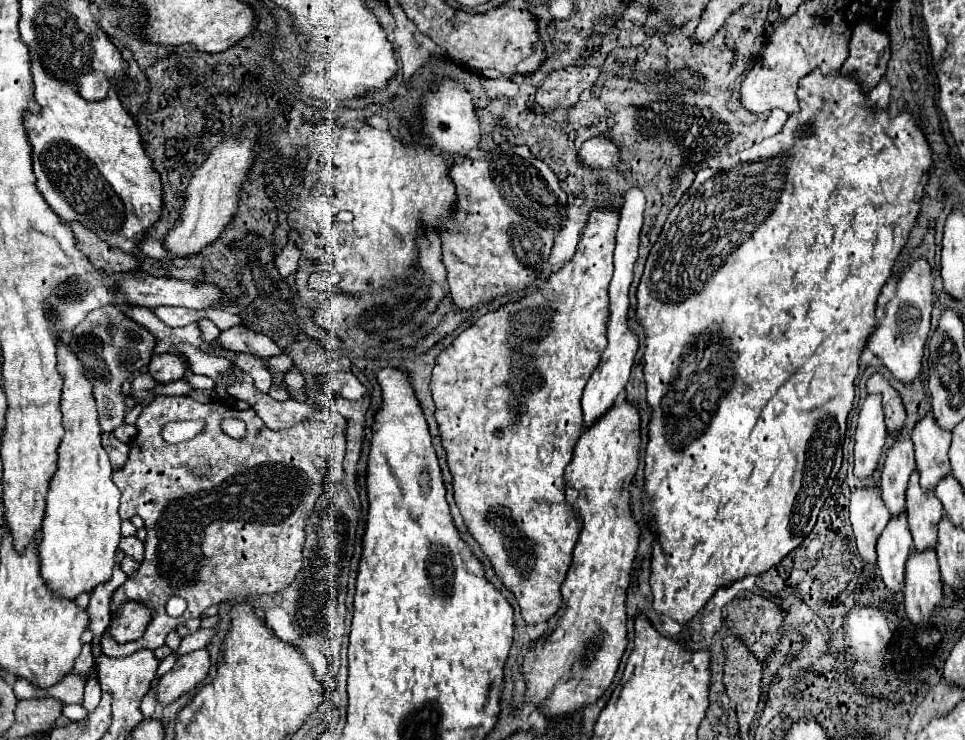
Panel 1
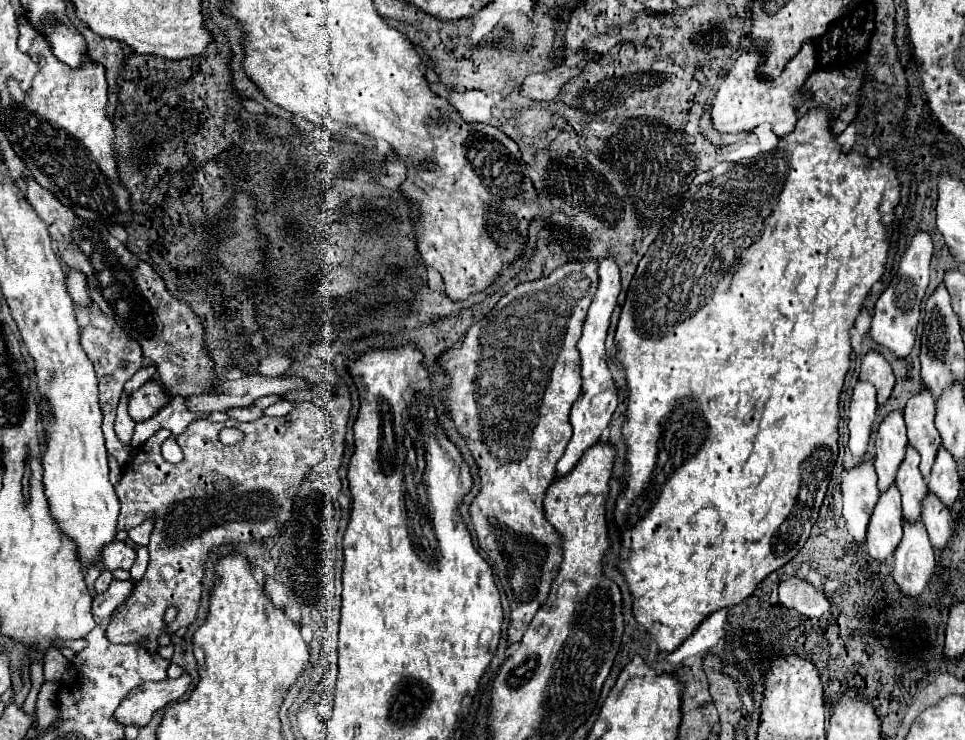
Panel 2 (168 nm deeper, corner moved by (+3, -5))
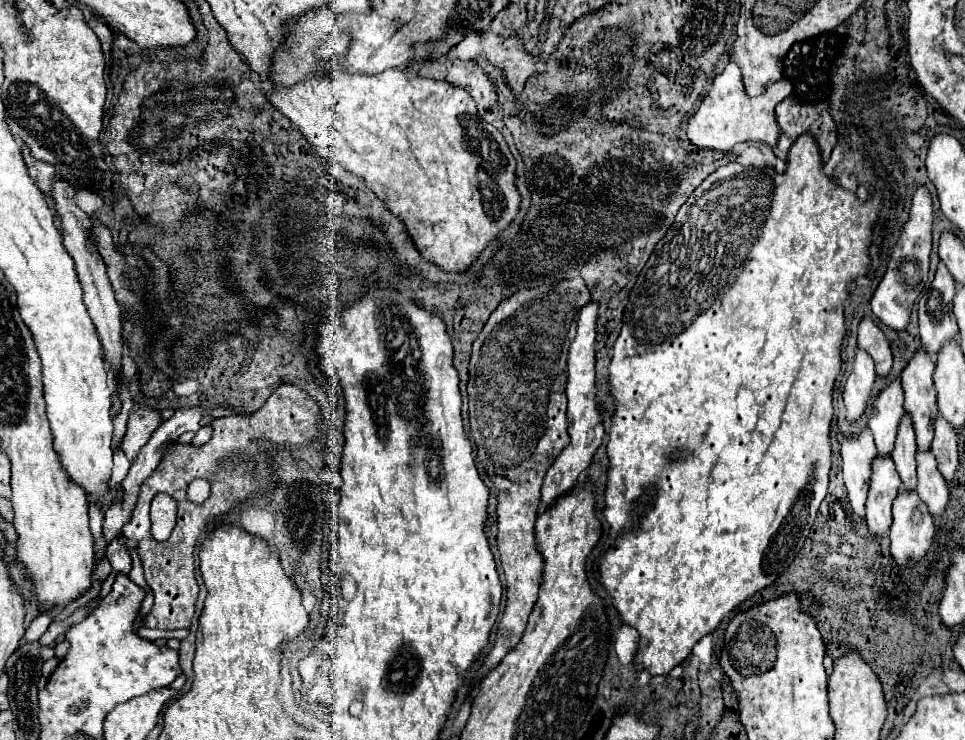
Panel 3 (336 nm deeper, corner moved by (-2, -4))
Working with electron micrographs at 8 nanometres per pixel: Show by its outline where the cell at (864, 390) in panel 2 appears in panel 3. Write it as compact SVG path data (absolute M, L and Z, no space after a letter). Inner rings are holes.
M856 347L852 371L850 371L846 385L844 385L844 391L842 391L842 399L848 409L850 421L856 421L864 413L864 407L870 399L874 377L876 377L876 371L874 371L872 357L864 349Z

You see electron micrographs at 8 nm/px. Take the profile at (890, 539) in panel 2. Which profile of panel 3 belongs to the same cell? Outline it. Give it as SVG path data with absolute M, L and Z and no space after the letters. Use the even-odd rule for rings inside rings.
M876 455L872 461L870 491L866 501L866 523L870 533L886 535L892 525L892 501L902 481L890 457Z

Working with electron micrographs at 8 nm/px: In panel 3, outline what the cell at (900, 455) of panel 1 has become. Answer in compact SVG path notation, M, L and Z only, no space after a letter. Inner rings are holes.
M894 379L886 389L878 393L872 411L868 415L868 427L876 439L880 455L892 453L892 443L896 439L902 415L904 415L904 393L900 379Z

